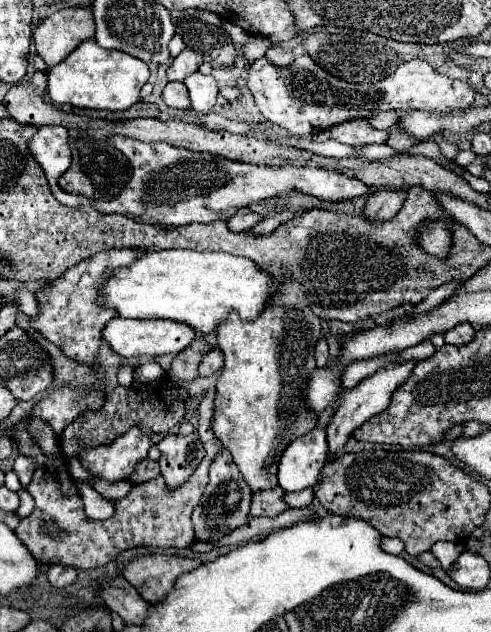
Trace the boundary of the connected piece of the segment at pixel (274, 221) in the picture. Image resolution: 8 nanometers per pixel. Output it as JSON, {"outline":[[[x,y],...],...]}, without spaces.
{"outline":[[[285,210],[280,213],[276,213],[269,217],[266,217],[261,222],[252,227],[249,232],[254,236],[267,236],[271,234],[280,224],[286,223],[290,219],[299,216],[303,213],[302,210],[293,212],[291,210]]]}

